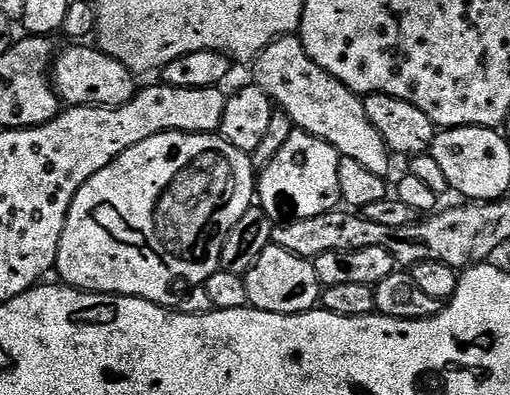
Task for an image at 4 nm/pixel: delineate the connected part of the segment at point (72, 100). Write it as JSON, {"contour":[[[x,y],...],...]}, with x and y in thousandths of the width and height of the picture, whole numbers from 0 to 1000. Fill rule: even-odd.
{"contour":[[[137,116],[129,134],[116,139],[102,162],[106,230],[129,268],[165,273],[233,273],[259,258],[271,241],[273,215],[263,215],[265,185],[227,147],[202,132],[190,116]],[[122,142],[122,144],[120,144]]]}

